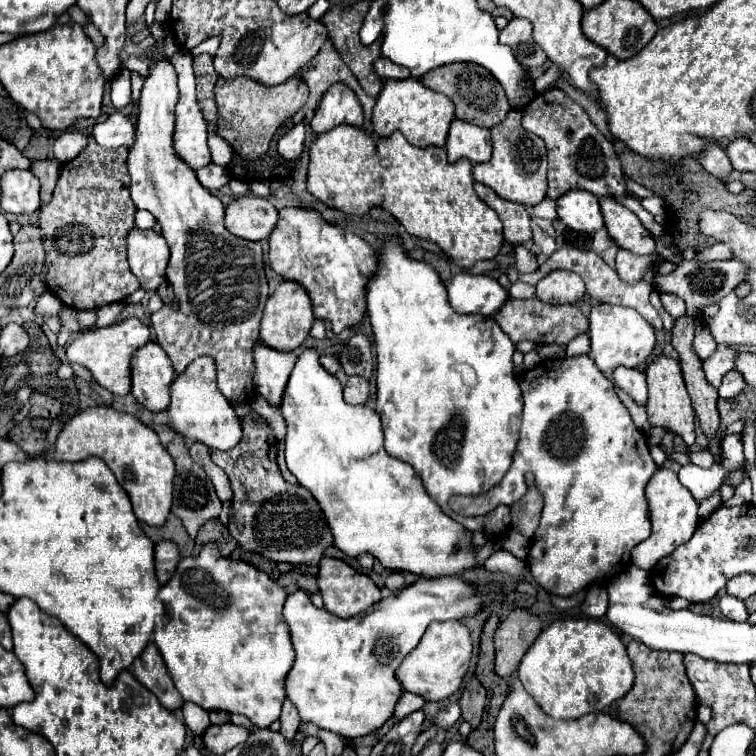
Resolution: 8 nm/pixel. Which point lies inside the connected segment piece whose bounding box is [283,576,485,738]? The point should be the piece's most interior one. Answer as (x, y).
(343, 680)

